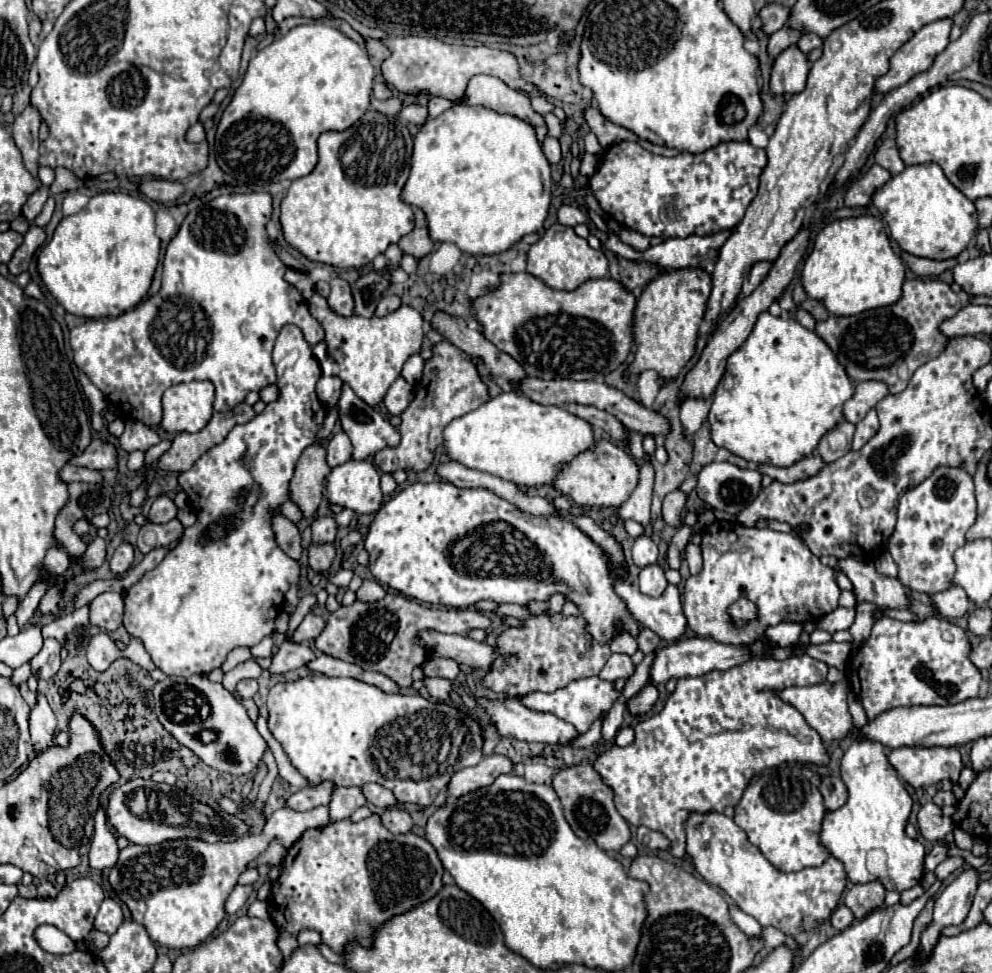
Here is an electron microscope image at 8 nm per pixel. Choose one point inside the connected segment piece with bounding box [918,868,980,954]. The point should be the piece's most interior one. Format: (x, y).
(954, 902)

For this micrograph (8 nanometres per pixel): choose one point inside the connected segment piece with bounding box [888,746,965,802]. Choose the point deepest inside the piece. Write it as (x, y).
(920, 767)

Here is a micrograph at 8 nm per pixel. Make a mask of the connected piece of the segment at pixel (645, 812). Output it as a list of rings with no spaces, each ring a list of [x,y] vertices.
[[[802,654],[782,662],[774,658],[752,658],[746,664],[724,672],[708,672],[700,678],[680,678],[664,710],[636,726],[636,740],[626,748],[612,746],[606,750],[598,756],[594,768],[612,788],[618,812],[630,824],[644,824],[668,836],[672,842],[670,852],[684,858],[684,820],[688,812],[722,812],[726,806],[736,806],[750,778],[764,768],[772,768],[782,762],[828,762],[826,748],[822,746],[816,730],[802,720],[798,710],[776,698],[776,690],[780,688],[818,684],[826,680],[826,674],[828,666],[824,662]]]

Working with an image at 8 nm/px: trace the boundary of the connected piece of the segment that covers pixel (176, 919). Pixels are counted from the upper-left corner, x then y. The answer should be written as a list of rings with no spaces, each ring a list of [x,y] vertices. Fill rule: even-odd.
[[[286,806],[268,818],[262,834],[240,838],[236,844],[210,844],[204,840],[172,840],[148,848],[132,844],[120,850],[120,860],[110,870],[108,880],[118,898],[130,908],[132,918],[146,926],[152,942],[174,950],[196,948],[228,916],[224,904],[238,884],[238,876],[250,861],[266,850],[266,844],[270,844],[272,838],[280,838],[282,845],[289,849],[304,830],[326,824],[328,806],[316,806],[306,812],[288,810]]]

